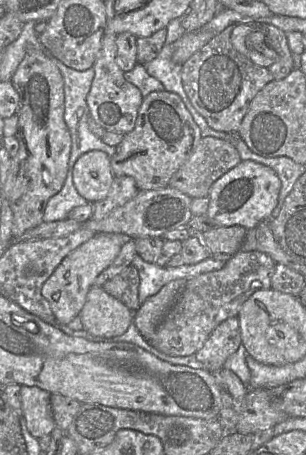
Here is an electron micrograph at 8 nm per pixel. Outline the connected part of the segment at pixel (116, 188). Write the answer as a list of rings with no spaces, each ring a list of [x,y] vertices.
[[[129,176],[114,177],[108,196],[93,204],[91,219],[99,221],[113,210],[130,201],[139,191],[133,178]]]

